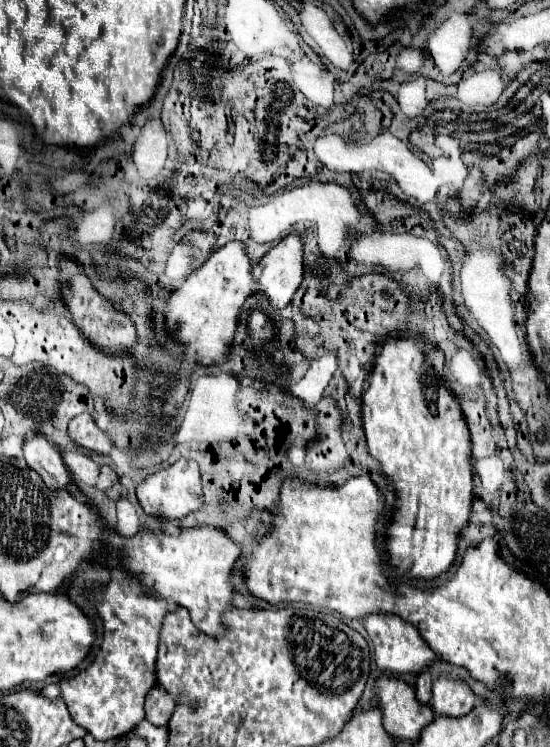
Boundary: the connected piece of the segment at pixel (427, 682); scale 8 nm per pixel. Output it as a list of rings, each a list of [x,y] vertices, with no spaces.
[[[425,670],[425,672],[421,672],[419,676],[417,676],[417,684],[415,684],[415,688],[417,688],[417,698],[419,698],[419,702],[423,702],[423,704],[429,704],[431,702],[431,686],[433,686],[433,678],[431,678],[431,674]]]

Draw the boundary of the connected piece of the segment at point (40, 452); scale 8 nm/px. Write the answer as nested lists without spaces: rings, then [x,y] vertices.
[[[33,436],[23,444],[23,458],[33,468],[49,488],[67,488],[71,482],[71,474],[61,460],[57,448],[49,446],[45,436]]]

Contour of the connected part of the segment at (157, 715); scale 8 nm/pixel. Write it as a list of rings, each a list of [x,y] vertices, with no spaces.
[[[157,684],[145,698],[145,712],[151,724],[169,724],[175,710],[175,700],[167,694],[167,690]]]

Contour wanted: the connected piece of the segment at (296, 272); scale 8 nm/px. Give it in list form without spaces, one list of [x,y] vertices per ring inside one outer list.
[[[289,234],[275,248],[271,248],[253,266],[253,276],[257,280],[257,294],[267,298],[275,308],[285,308],[287,304],[291,304],[293,294],[297,292],[297,288],[303,282],[303,272],[305,272],[303,254],[305,252],[303,252],[303,238],[301,238],[301,234]]]

